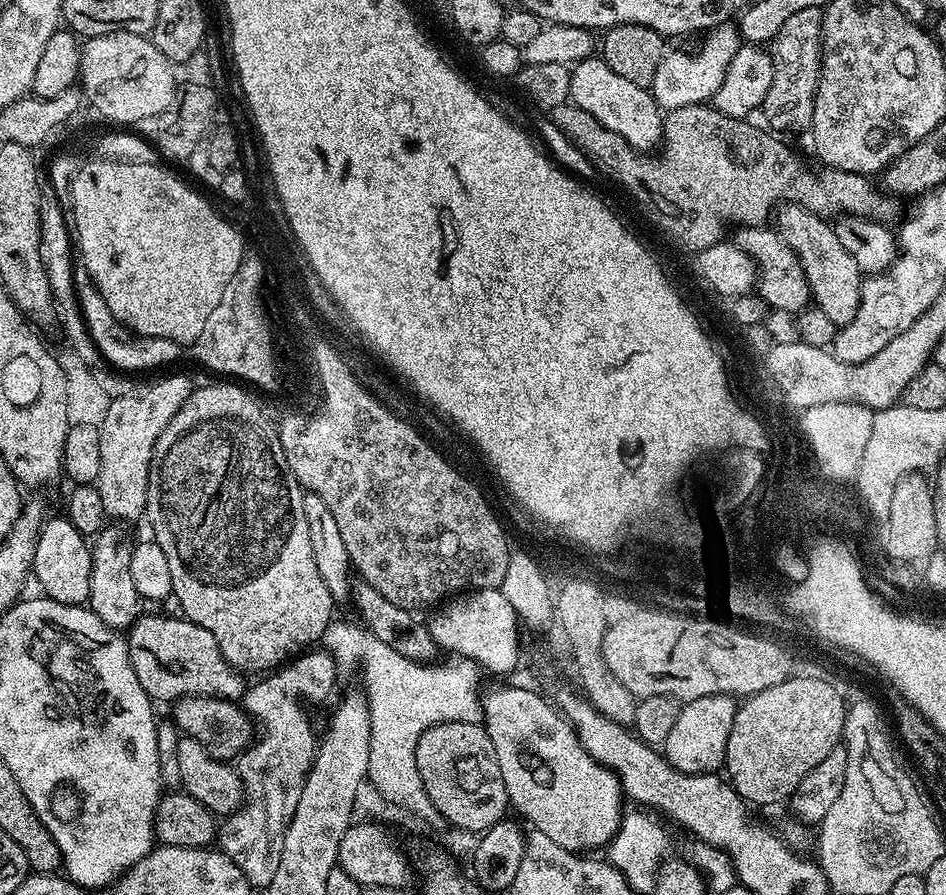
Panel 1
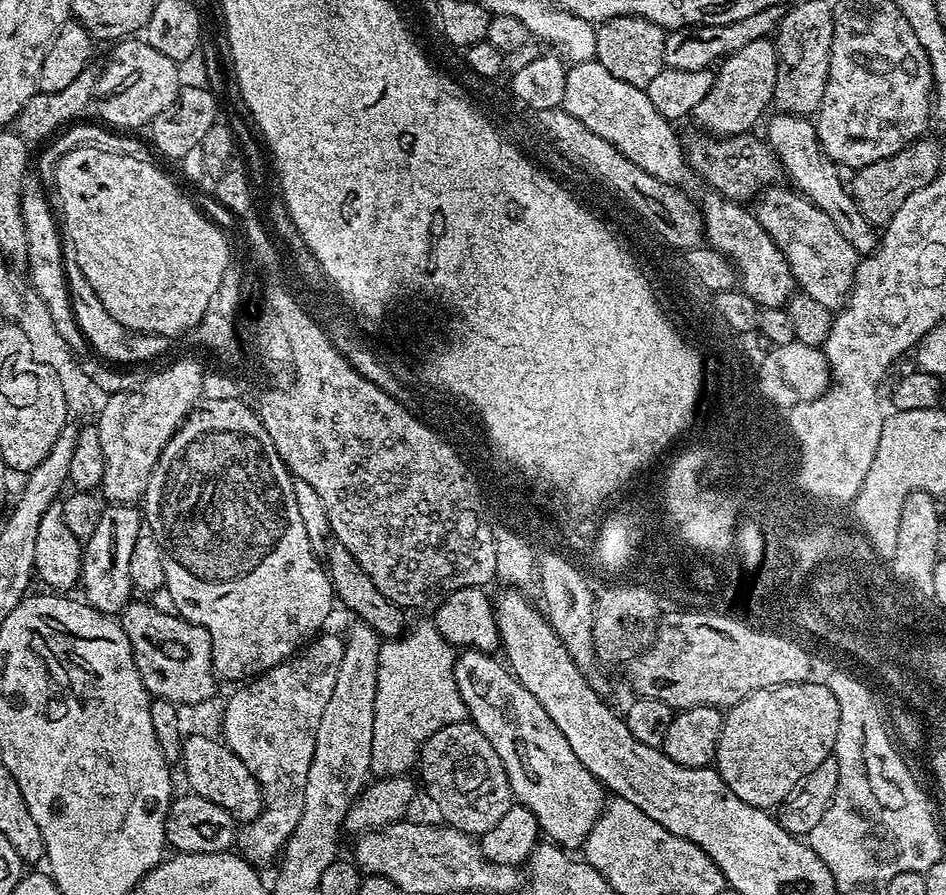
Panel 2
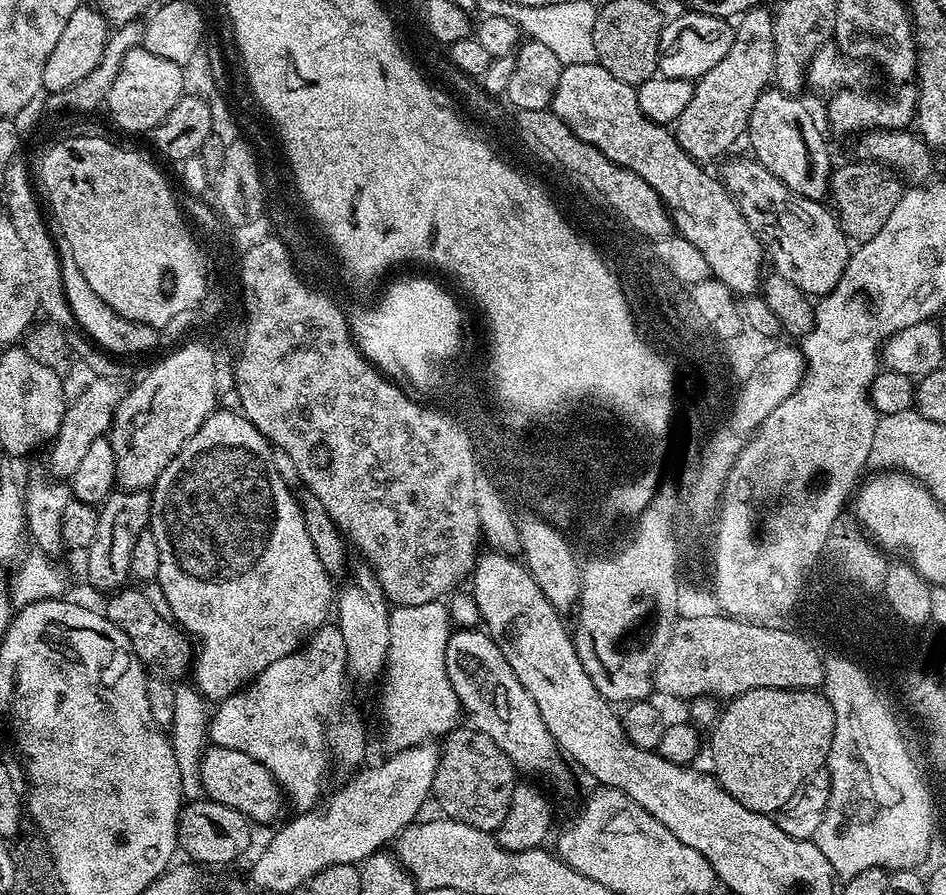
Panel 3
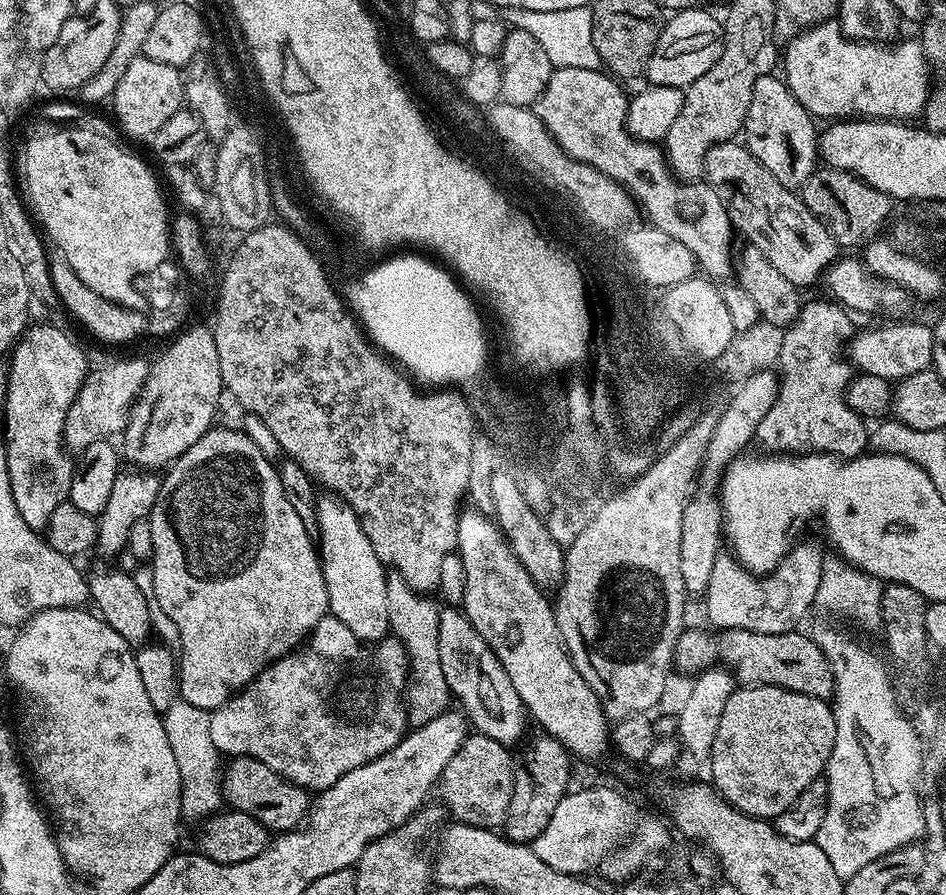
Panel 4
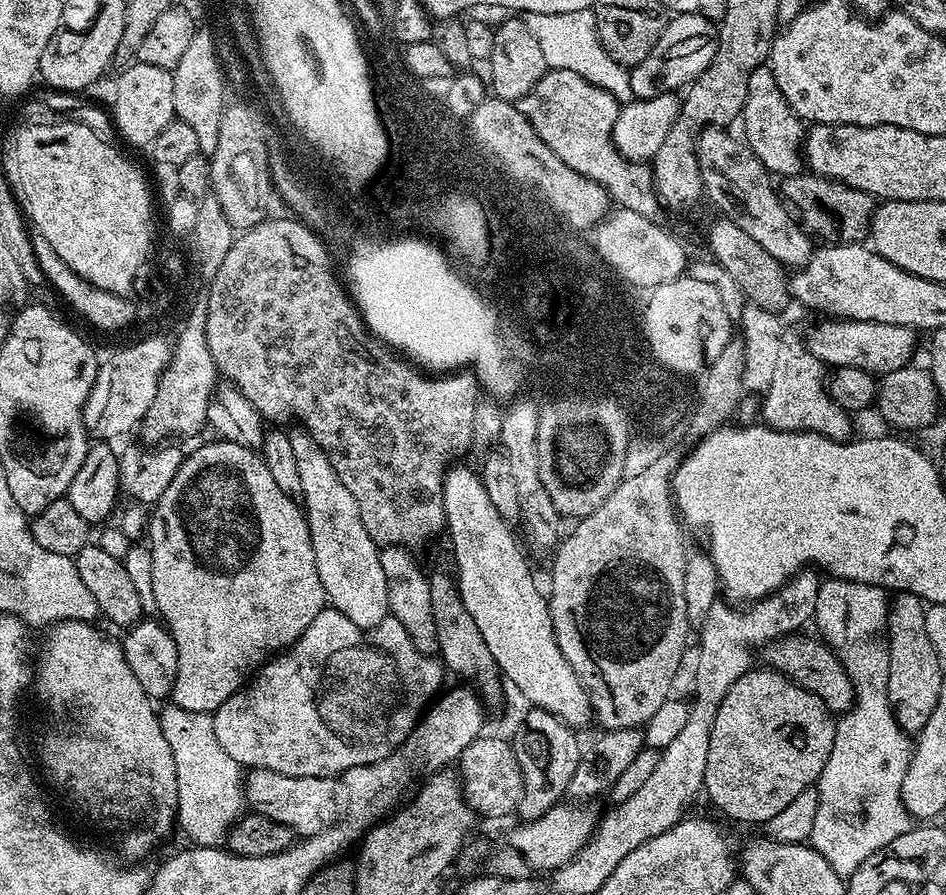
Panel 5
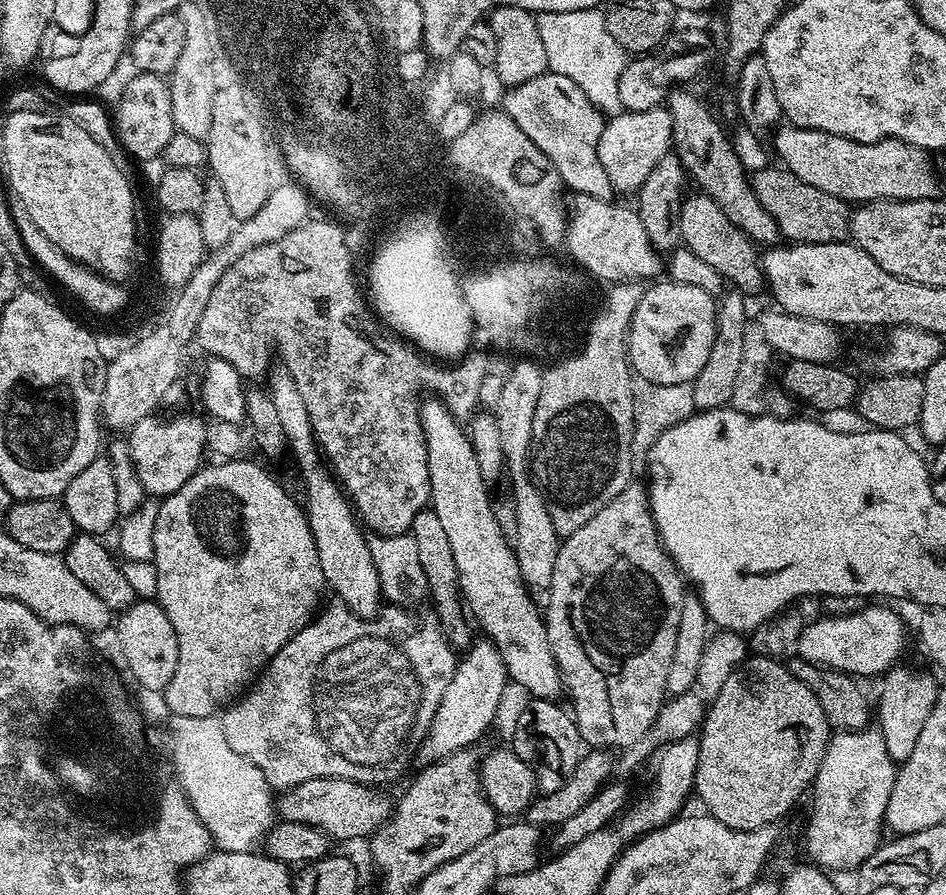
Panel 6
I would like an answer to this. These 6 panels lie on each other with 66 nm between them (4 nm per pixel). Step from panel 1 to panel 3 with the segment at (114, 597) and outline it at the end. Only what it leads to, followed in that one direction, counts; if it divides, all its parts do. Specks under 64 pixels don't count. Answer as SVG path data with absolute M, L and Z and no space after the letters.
M114 490L98 508L96 536L86 549L88 580L103 594L111 594L129 583L130 553L141 534L151 523L152 499L147 491Z

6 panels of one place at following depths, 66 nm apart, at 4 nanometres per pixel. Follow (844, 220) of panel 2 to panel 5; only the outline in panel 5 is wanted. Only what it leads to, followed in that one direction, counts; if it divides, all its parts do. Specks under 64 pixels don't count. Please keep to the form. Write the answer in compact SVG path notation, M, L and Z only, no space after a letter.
M760 65L750 76L746 102L740 115L741 122L745 143L771 175L783 178L801 173L804 166L802 149L806 128L783 97L769 65Z

